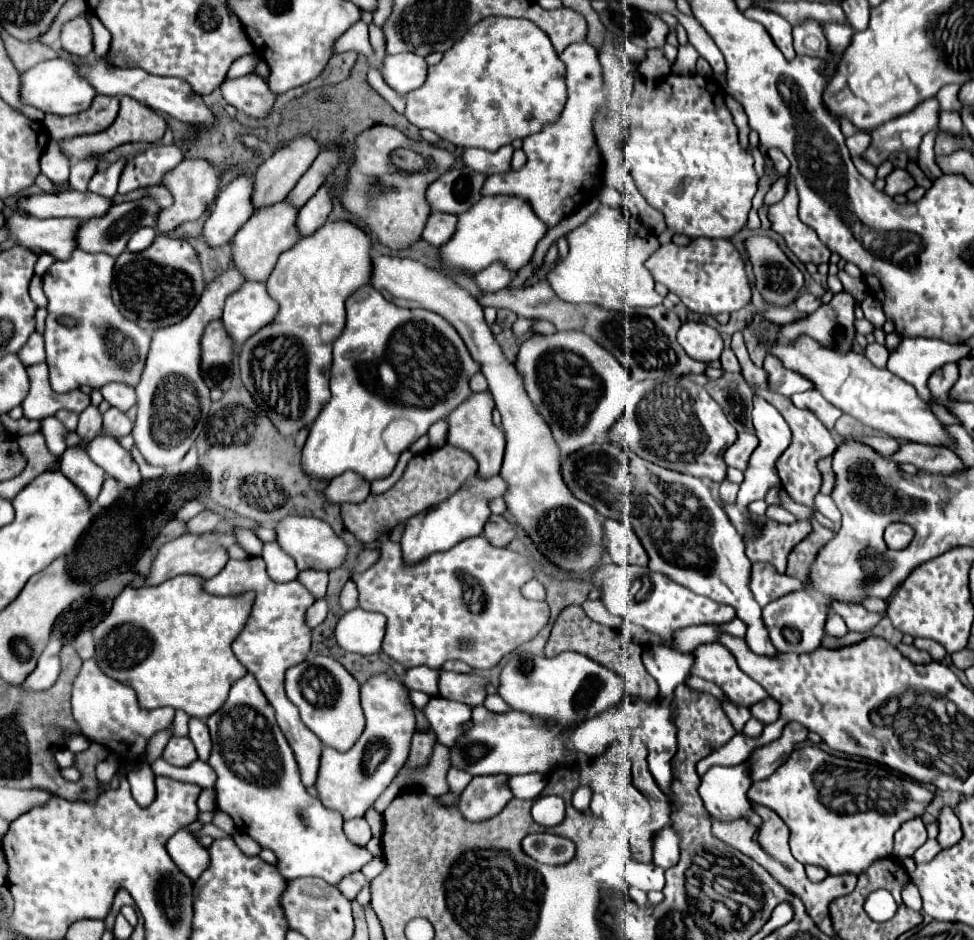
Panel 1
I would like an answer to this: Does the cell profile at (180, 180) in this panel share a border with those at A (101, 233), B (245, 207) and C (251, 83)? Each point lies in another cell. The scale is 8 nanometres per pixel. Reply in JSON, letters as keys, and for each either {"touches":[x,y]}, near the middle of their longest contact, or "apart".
{"A":{"touches":[156,217]},"B":{"touches":[215,199]},"C":"apart"}

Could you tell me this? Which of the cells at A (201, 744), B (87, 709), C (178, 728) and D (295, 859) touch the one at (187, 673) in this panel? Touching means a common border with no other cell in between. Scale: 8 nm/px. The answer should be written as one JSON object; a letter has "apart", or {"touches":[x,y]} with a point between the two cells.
{"A":{"touches":[198,718]},"B":{"touches":[130,687]},"C":{"touches":[183,712]},"D":{"touches":[227,695]}}

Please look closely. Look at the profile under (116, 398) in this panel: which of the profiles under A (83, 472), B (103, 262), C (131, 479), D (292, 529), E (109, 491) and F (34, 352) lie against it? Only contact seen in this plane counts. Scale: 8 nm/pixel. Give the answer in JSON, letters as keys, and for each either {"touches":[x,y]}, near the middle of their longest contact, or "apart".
{"A":"apart","B":{"touches":[117,382]},"C":"apart","D":"apart","E":"apart","F":"apart"}

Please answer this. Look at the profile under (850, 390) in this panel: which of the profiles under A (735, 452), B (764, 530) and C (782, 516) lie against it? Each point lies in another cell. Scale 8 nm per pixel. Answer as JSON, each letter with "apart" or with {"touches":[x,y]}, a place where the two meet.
{"A":"apart","B":"apart","C":"apart"}

